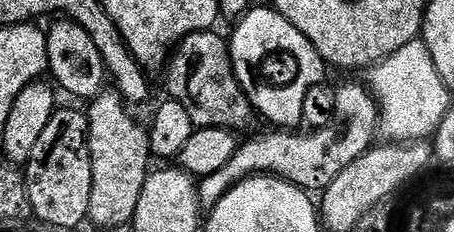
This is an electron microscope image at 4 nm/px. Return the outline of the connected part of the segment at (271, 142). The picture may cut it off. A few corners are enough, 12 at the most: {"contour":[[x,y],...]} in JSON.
{"contour":[[345,84],[318,132],[265,130],[200,177],[212,210],[239,182],[324,192],[374,147],[377,97]]}

